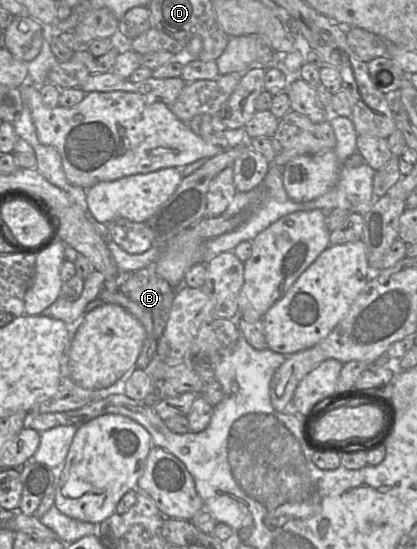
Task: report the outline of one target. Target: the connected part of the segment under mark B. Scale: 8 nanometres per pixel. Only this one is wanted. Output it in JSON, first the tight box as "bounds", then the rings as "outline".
{"bounds":[85,264,177,370],"outline":[[[154,264],[134,272],[120,271],[114,278],[105,279],[98,296],[87,304],[85,312],[106,303],[114,303],[135,316],[145,329],[145,339],[136,368],[145,370],[149,363],[157,357],[158,344],[166,326],[176,291],[177,288],[172,287],[156,273]]]}

